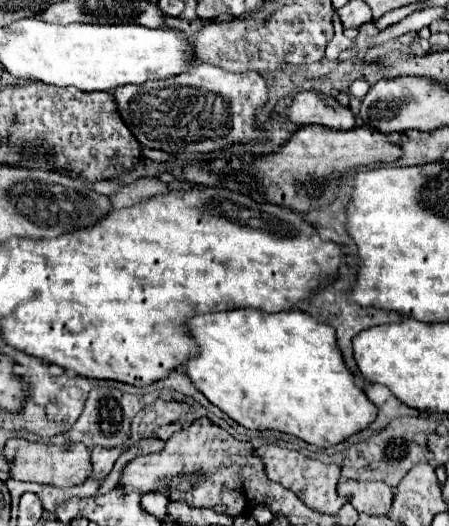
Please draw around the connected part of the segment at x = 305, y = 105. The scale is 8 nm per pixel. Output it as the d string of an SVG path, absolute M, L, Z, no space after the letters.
M300 91L286 109L286 119L298 125L324 125L328 129L352 129L356 119L348 107L342 107L334 97L318 91Z

